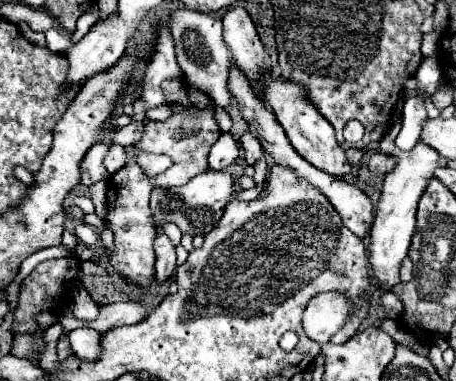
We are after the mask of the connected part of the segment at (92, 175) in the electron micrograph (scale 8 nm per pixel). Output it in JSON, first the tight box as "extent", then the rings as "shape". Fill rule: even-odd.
{"extent":[79,145,109,185],"shape":[[[93,145],[85,157],[81,159],[81,165],[79,165],[79,171],[81,171],[81,185],[95,185],[99,181],[105,181],[103,175],[107,173],[103,169],[103,157],[105,157],[105,151],[107,151],[109,145]]]}

